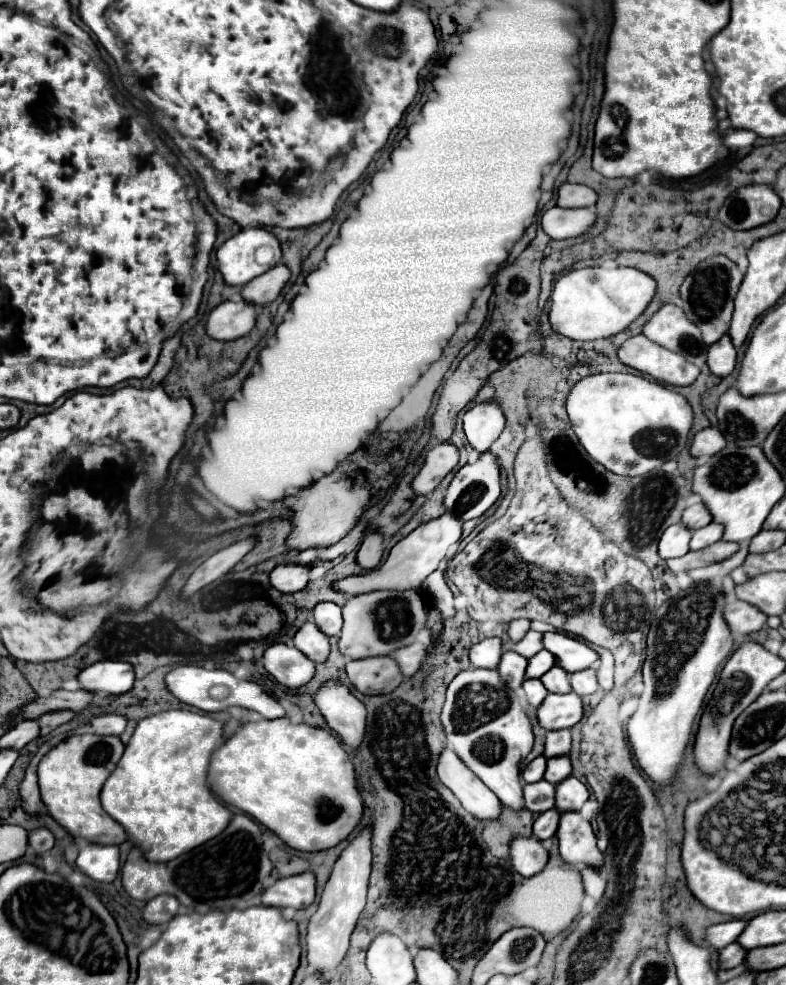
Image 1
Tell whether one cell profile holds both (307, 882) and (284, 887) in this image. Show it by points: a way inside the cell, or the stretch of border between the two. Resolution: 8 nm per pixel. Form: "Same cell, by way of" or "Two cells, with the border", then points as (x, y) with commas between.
Same cell, by way of (306, 882)

